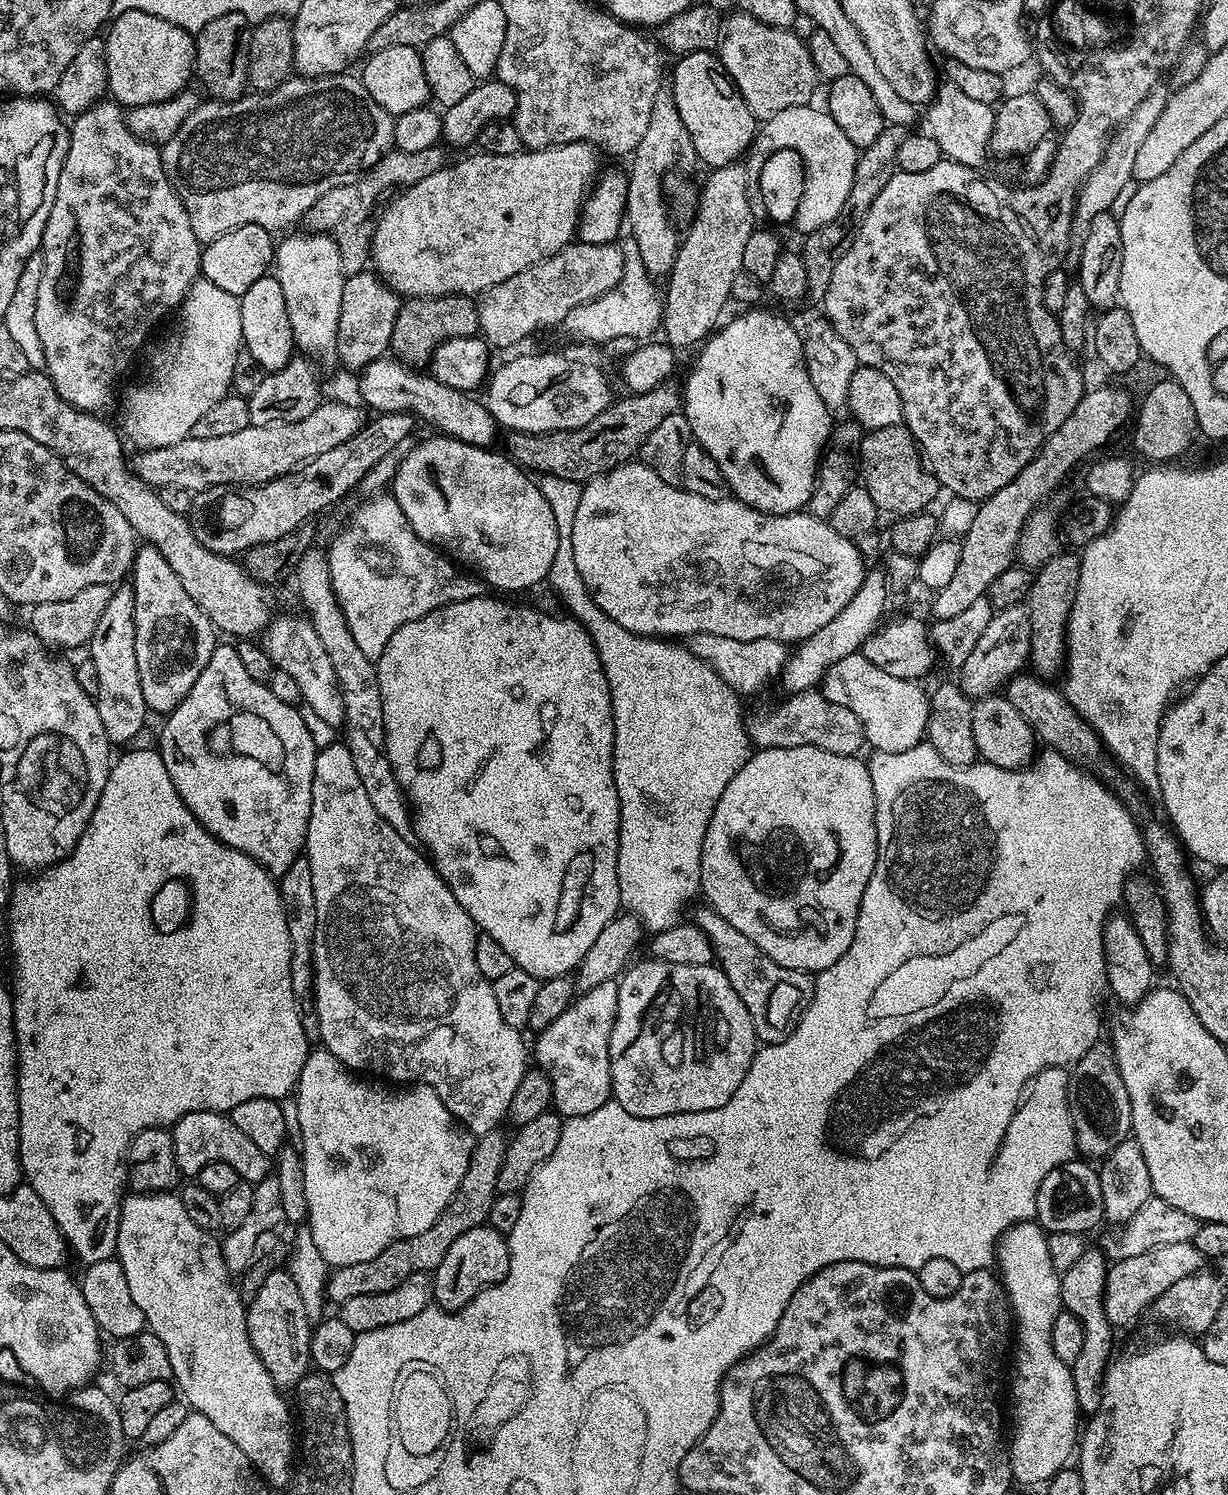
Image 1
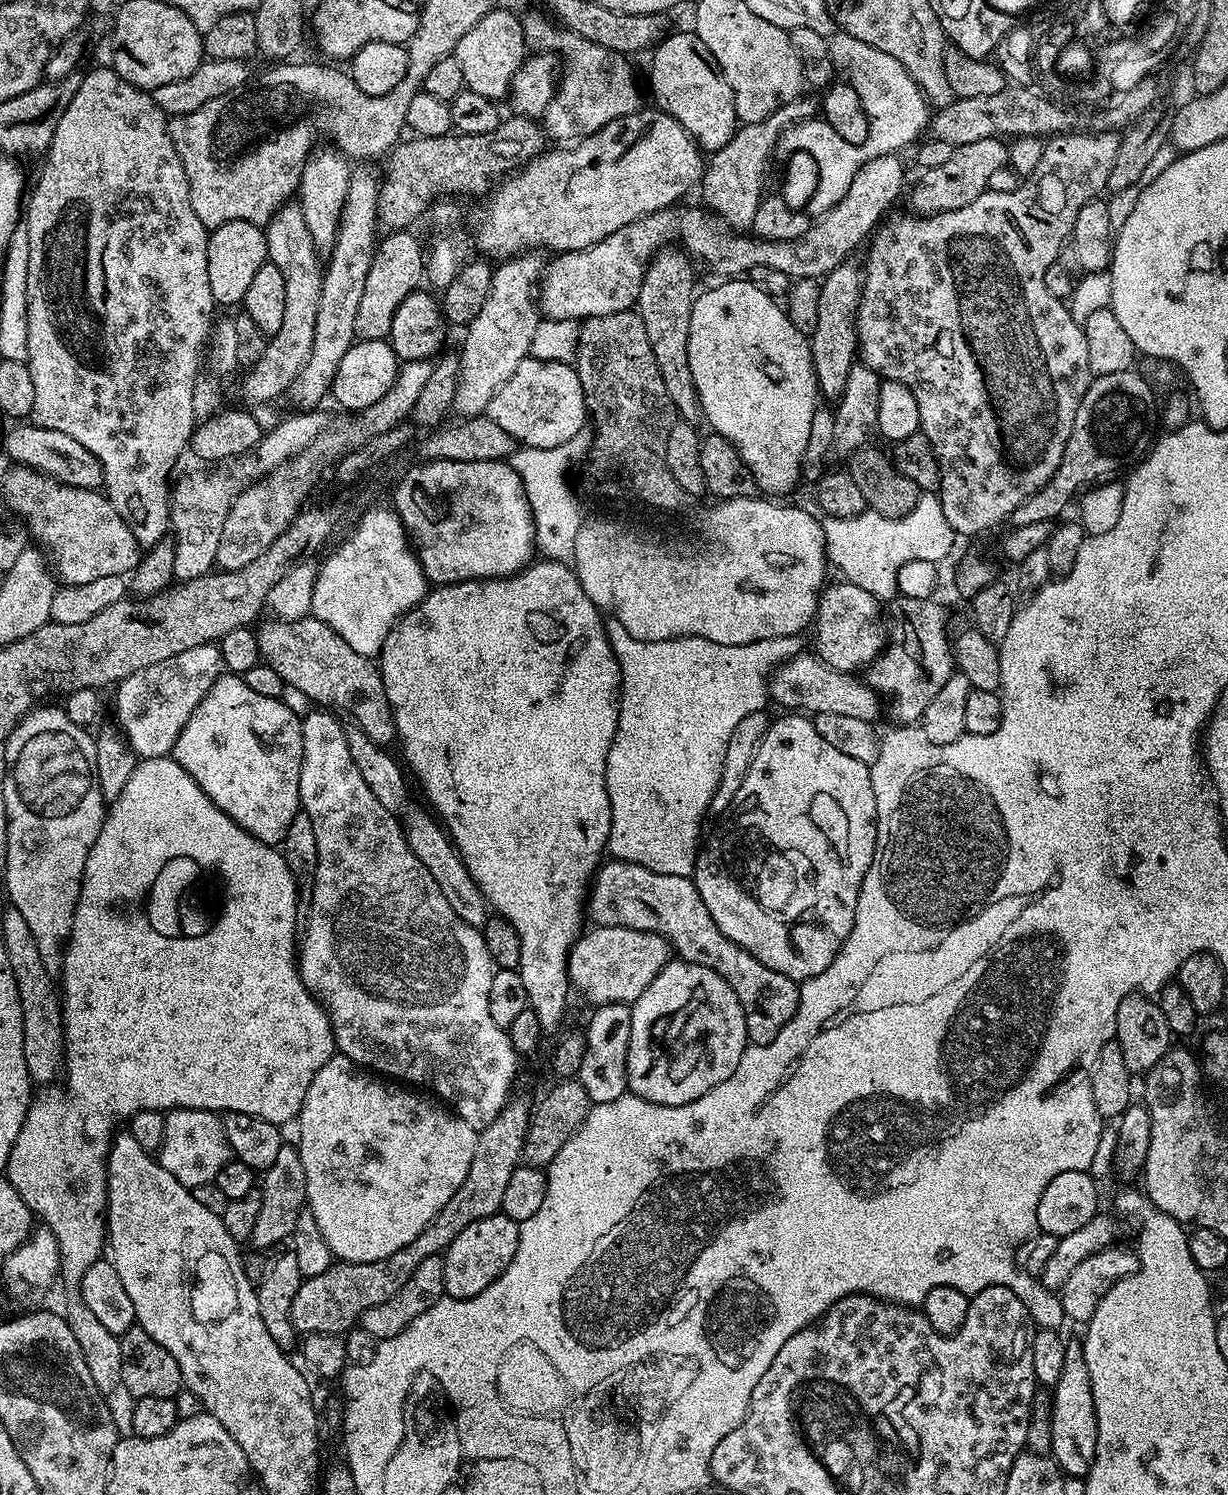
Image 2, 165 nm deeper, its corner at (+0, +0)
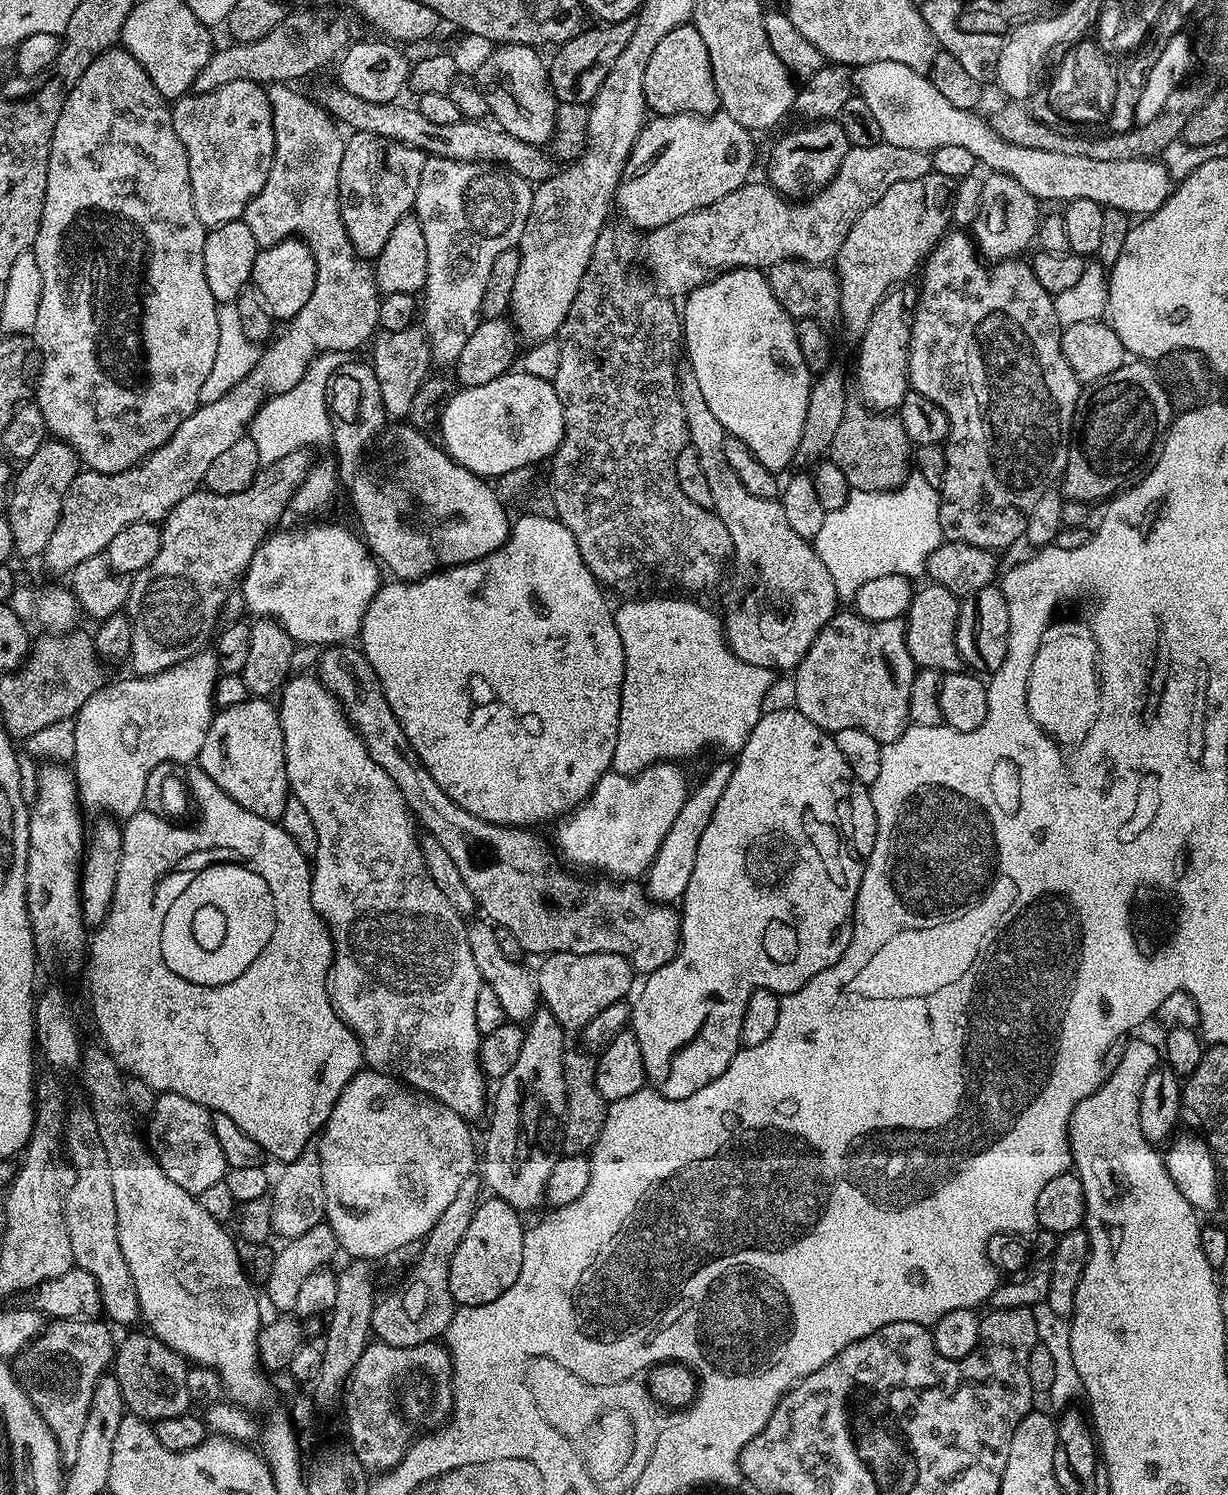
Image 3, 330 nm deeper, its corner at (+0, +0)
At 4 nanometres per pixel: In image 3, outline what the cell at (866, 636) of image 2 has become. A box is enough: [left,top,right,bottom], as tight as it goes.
[678,370,838,670]

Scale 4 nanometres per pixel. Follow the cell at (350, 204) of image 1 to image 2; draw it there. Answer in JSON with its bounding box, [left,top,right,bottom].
[376,114,546,234]

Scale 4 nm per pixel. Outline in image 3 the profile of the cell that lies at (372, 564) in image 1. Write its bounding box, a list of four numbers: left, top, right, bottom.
[242,524,382,646]

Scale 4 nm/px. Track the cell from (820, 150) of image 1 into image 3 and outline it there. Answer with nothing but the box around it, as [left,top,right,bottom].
[853,60,1174,218]

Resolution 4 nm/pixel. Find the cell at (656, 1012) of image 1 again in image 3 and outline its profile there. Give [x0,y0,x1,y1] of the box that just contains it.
[630,707,876,1098]

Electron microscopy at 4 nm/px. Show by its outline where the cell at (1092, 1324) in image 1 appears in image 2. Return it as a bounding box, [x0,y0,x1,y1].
[1050,1339,1098,1477]

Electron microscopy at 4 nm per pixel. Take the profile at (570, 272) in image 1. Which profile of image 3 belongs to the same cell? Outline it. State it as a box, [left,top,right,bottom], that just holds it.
[647,142,932,298]

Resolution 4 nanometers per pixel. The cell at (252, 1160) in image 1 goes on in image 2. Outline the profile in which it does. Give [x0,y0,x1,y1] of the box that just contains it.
[158,1108,233,1188]

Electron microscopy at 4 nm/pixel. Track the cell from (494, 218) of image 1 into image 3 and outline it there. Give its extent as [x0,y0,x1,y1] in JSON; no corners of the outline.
[615,110,756,230]

